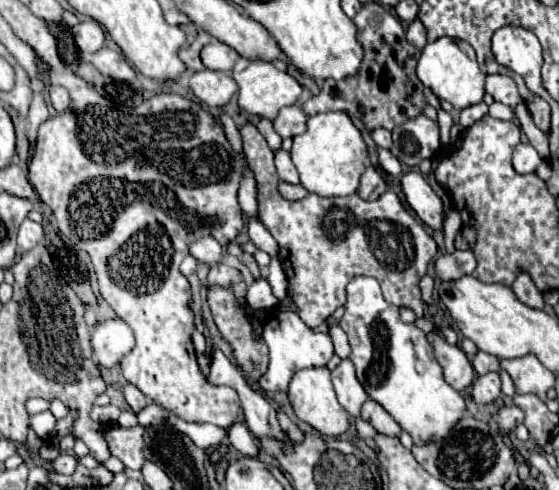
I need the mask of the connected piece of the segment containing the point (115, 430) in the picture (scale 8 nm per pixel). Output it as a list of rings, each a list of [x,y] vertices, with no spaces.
[[[118,423],[104,425],[104,439],[114,457],[128,469],[141,470],[146,461],[154,461],[150,447],[144,441],[144,427],[122,427]]]

